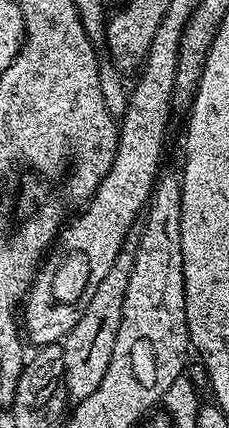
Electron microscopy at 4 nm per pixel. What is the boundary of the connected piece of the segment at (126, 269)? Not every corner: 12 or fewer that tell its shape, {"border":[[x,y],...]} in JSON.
{"border":[[138,239],[122,242],[62,341],[69,397],[90,398],[122,322]]}

